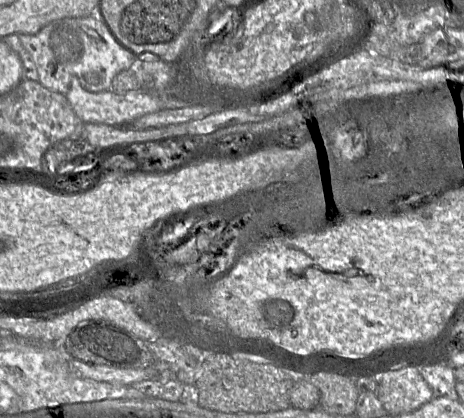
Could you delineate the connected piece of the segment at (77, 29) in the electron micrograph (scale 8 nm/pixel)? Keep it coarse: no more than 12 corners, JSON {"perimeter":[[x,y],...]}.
{"perimeter":[[104,20],[18,34],[38,82],[109,90],[136,61]]}

